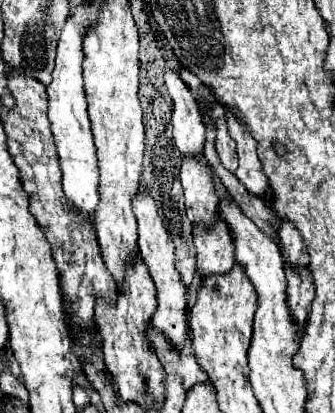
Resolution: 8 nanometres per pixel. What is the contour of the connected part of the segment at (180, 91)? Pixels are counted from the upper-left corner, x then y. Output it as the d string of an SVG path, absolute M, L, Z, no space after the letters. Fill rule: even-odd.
M167 73L165 83L173 99L173 139L183 157L203 159L205 125L201 121L197 101L187 91L187 83L177 73Z

